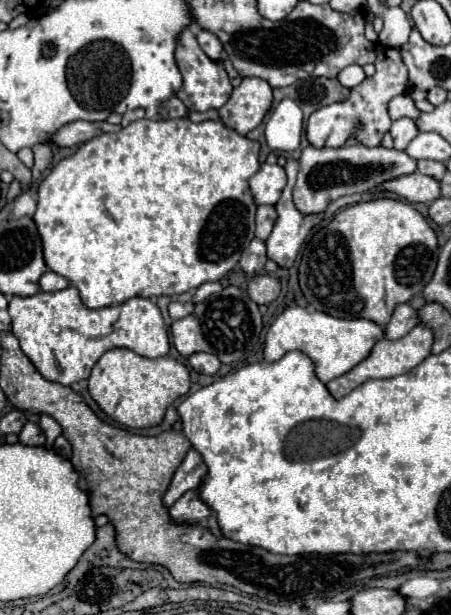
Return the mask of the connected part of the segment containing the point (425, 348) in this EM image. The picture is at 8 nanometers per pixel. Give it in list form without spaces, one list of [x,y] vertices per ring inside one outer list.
[[[416,325],[406,337],[402,337],[398,341],[380,339],[374,345],[372,353],[368,355],[368,359],[364,359],[360,365],[356,365],[352,371],[344,373],[342,377],[332,379],[330,383],[326,383],[326,387],[334,395],[334,399],[342,399],[342,397],[346,397],[350,391],[354,391],[356,387],[360,387],[368,379],[386,379],[386,377],[396,377],[396,375],[408,373],[408,371],[412,371],[416,365],[420,365],[430,355],[432,343],[434,343],[434,333],[426,325]]]

